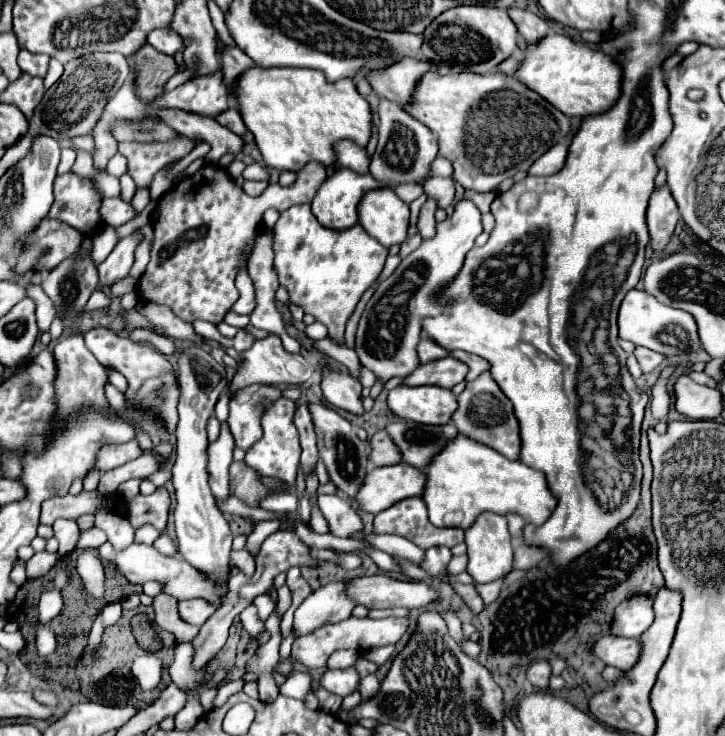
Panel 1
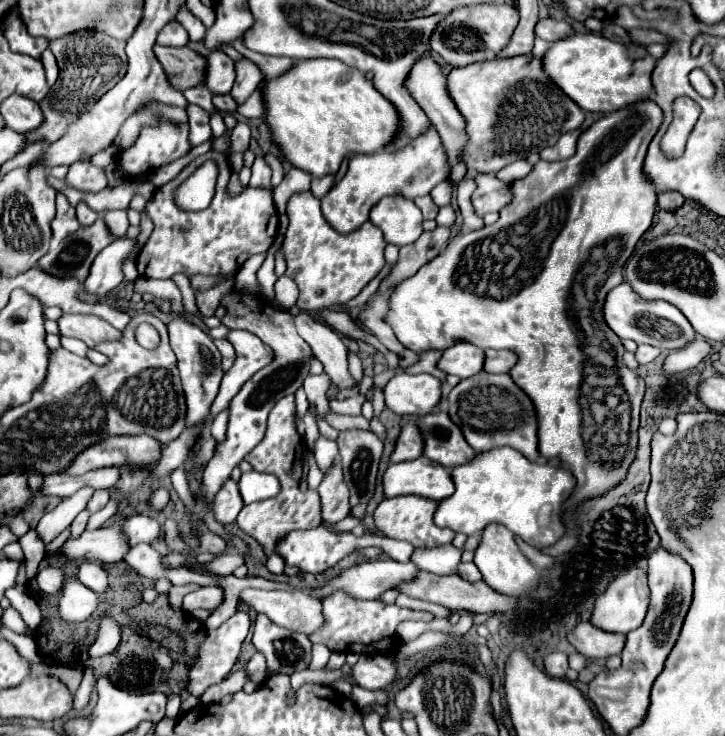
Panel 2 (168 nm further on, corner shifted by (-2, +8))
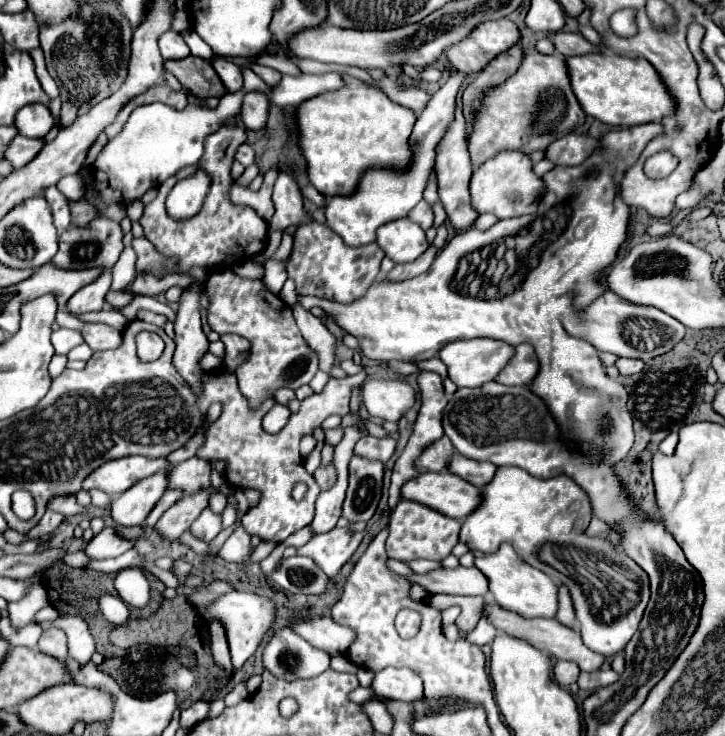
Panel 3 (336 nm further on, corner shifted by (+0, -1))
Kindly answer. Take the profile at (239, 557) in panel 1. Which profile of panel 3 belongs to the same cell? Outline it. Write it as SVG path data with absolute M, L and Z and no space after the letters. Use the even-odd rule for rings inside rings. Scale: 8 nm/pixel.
M206 508L206 510L194 520L194 524L190 526L190 532L192 532L196 538L202 538L202 540L206 540L206 542L210 542L220 530L222 530L222 514L212 512L210 508Z

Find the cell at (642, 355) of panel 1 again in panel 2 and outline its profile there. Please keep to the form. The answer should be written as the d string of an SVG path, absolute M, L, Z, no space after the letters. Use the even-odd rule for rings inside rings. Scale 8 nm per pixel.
M638 345L638 349L636 349L636 359L640 365L654 361L658 355L660 355L660 349L652 347L652 345Z

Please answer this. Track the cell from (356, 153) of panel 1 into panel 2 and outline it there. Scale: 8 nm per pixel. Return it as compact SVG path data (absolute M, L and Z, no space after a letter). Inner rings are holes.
M327 175L320 179L314 179L311 182L311 191L313 195L321 199L332 188L333 182L334 182L333 175Z

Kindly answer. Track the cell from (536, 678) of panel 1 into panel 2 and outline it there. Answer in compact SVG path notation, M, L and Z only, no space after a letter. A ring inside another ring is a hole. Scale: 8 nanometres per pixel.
M550 653L544 657L544 671L550 677L564 677L568 669L568 657L564 653Z

